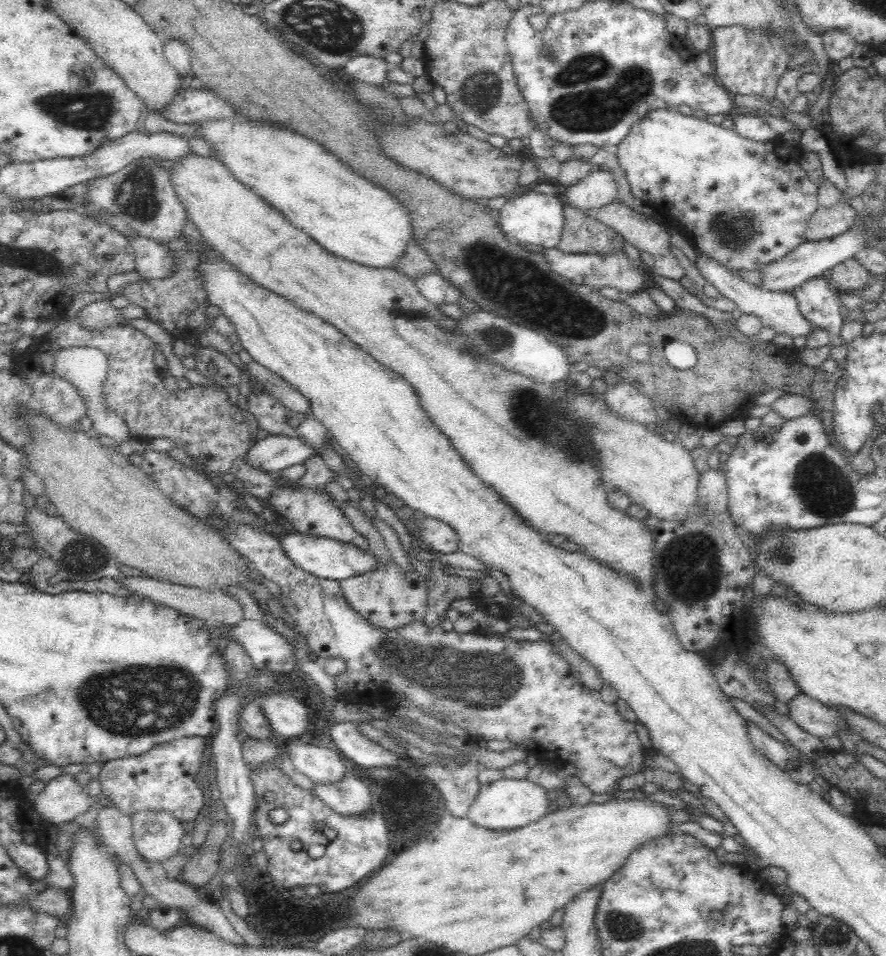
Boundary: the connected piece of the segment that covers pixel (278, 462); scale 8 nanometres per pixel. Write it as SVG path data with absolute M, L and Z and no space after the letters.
M268 435L255 442L252 448L246 452L246 459L250 465L274 474L288 466L302 464L306 458L316 455L316 449L312 445L308 445L304 439Z

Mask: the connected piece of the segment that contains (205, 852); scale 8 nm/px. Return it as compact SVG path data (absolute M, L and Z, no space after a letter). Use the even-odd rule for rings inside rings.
M218 821L210 827L205 841L190 856L178 876L179 881L204 886L212 879L220 866L222 844L228 836L228 822Z

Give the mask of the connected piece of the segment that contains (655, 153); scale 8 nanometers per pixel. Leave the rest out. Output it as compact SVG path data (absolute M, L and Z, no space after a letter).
M673 109L652 110L652 112L644 117L640 122L636 122L630 128L630 134L622 140L617 148L614 149L617 153L617 158L621 168L626 174L628 183L630 183L630 192L634 197L646 201L654 212L659 216L666 218L668 226L672 229L681 232L697 252L708 255L709 258L716 260L722 266L736 272L738 270L760 270L762 265L780 260L788 253L791 253L796 246L802 245L806 242L806 228L810 217L815 213L819 207L818 189L819 186L808 178L805 170L800 168L799 159L800 151L796 148L788 150L788 158L780 156L776 152L776 144L773 141L769 142L755 142L748 138L742 138L734 130L726 129L720 125L714 125L706 119L696 118L694 116L683 116L680 112Z

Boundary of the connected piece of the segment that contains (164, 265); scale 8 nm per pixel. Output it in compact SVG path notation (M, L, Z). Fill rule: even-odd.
M142 236L128 238L128 243L135 252L135 270L144 279L170 278L170 274L176 272L170 249Z

